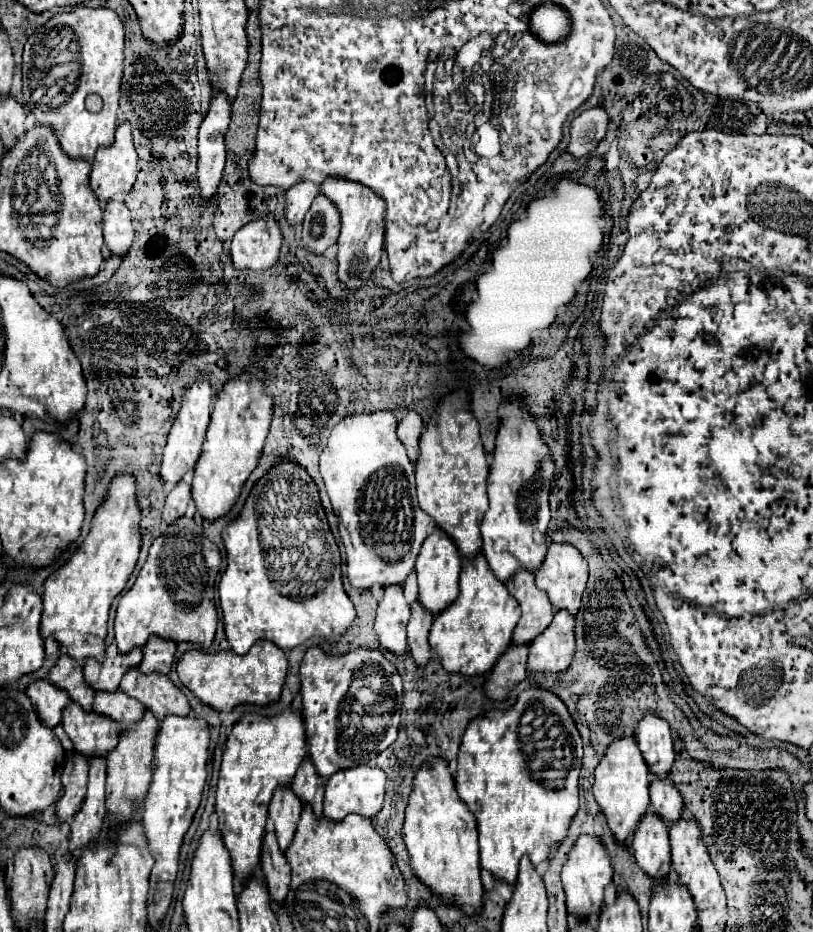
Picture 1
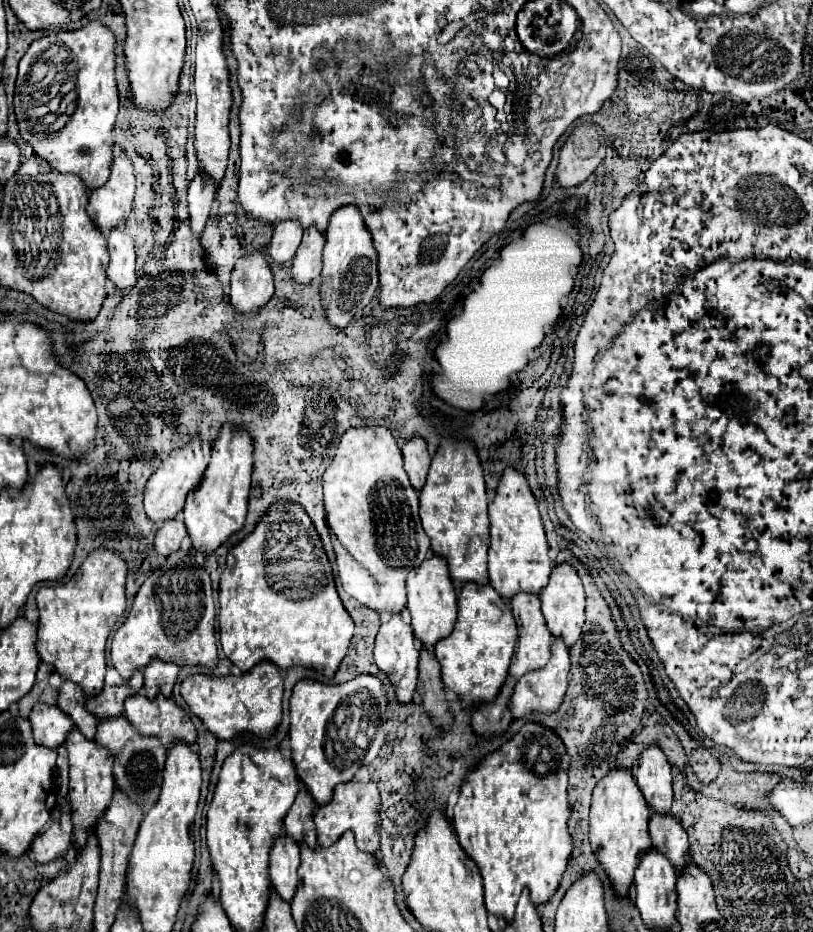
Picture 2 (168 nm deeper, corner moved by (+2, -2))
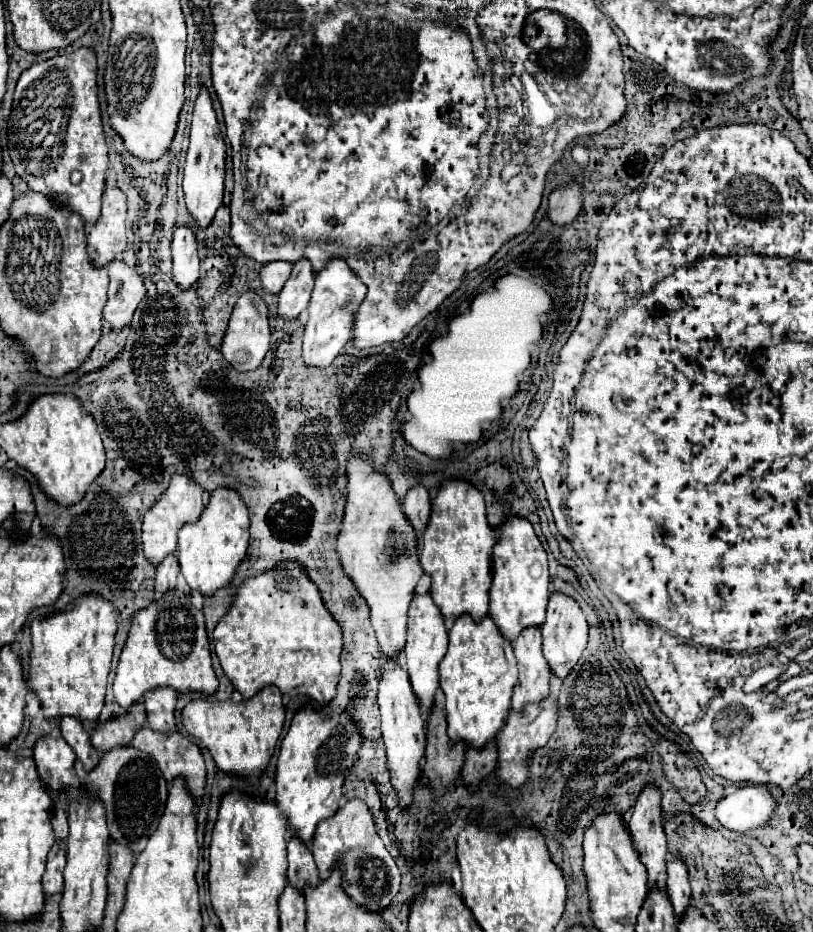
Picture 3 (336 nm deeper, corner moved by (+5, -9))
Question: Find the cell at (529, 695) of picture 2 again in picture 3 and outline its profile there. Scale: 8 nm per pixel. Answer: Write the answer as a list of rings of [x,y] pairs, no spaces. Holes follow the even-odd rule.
[[[552,697],[542,699],[540,703],[528,703],[522,711],[508,711],[508,719],[504,723],[504,727],[498,731],[496,735],[496,743],[498,743],[498,759],[500,759],[500,769],[498,775],[512,787],[520,787],[526,779],[528,779],[528,753],[536,747],[546,745],[546,741],[550,739],[550,735],[554,733],[558,723],[558,705]]]

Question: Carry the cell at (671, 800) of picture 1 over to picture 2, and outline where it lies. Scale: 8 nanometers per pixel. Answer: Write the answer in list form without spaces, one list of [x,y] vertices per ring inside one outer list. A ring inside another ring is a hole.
[[[653,814],[649,820],[649,834],[653,848],[669,858],[669,862],[681,872],[689,862],[685,856],[689,854],[689,842],[687,842],[687,832],[679,824],[677,818],[673,816],[657,816]]]

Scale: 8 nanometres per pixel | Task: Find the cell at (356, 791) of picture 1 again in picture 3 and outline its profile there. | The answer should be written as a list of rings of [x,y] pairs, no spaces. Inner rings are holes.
[[[348,799],[346,805],[334,813],[334,817],[324,819],[316,827],[316,833],[310,841],[310,851],[322,879],[326,879],[332,869],[342,869],[344,889],[350,893],[356,905],[378,911],[390,905],[390,901],[394,901],[400,887],[400,871],[390,853],[386,851],[382,839],[378,837],[372,813],[362,799]]]

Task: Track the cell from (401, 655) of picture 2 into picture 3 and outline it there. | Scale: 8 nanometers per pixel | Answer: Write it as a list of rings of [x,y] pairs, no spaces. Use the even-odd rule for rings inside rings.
[[[398,657],[382,659],[382,673],[378,683],[378,705],[382,713],[382,737],[388,753],[388,769],[394,783],[394,789],[400,793],[400,805],[406,807],[412,801],[414,781],[420,775],[420,763],[424,757],[424,719],[420,711],[420,699],[416,697],[406,667],[398,661]]]

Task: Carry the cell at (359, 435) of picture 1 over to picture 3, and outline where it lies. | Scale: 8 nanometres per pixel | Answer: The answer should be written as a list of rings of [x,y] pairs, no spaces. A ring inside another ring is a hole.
[[[352,451],[346,457],[346,481],[346,505],[336,537],[336,553],[342,561],[342,571],[368,603],[370,621],[384,657],[392,657],[398,655],[406,643],[408,603],[424,573],[418,561],[416,531],[402,511],[402,503],[388,475],[374,467],[368,453]]]

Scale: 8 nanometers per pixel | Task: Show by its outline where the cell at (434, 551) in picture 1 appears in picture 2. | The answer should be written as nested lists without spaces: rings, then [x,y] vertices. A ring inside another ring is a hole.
[[[439,556],[427,558],[417,570],[411,570],[407,578],[407,608],[411,612],[413,634],[421,648],[433,650],[433,646],[453,630],[457,618],[457,596],[449,578],[449,568]]]

